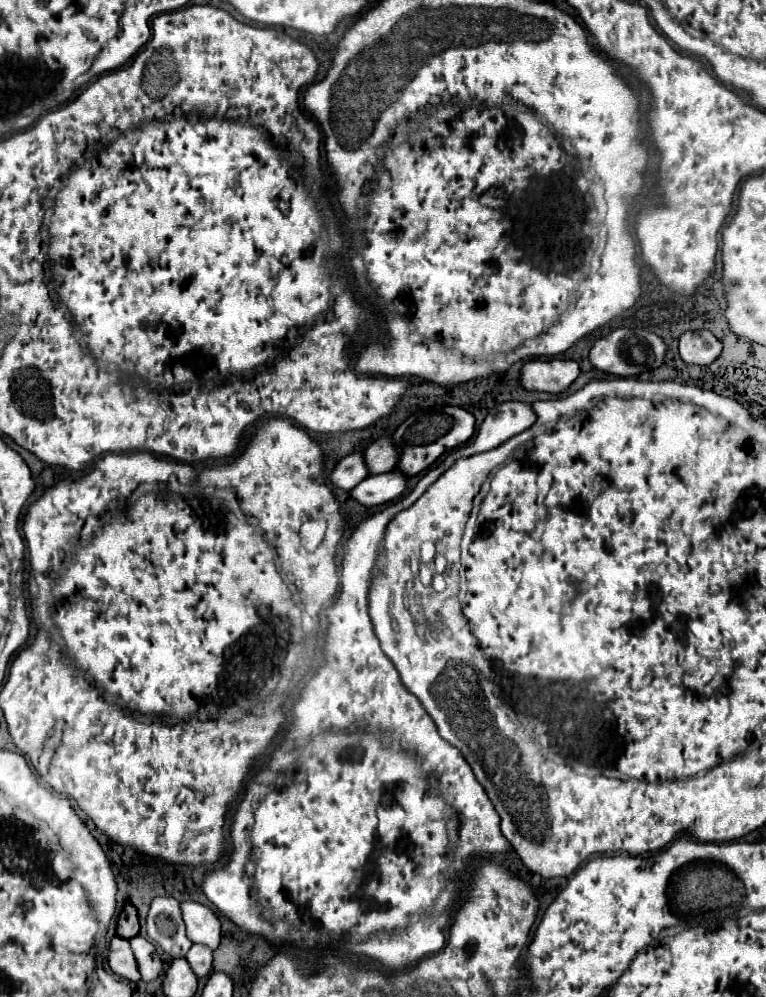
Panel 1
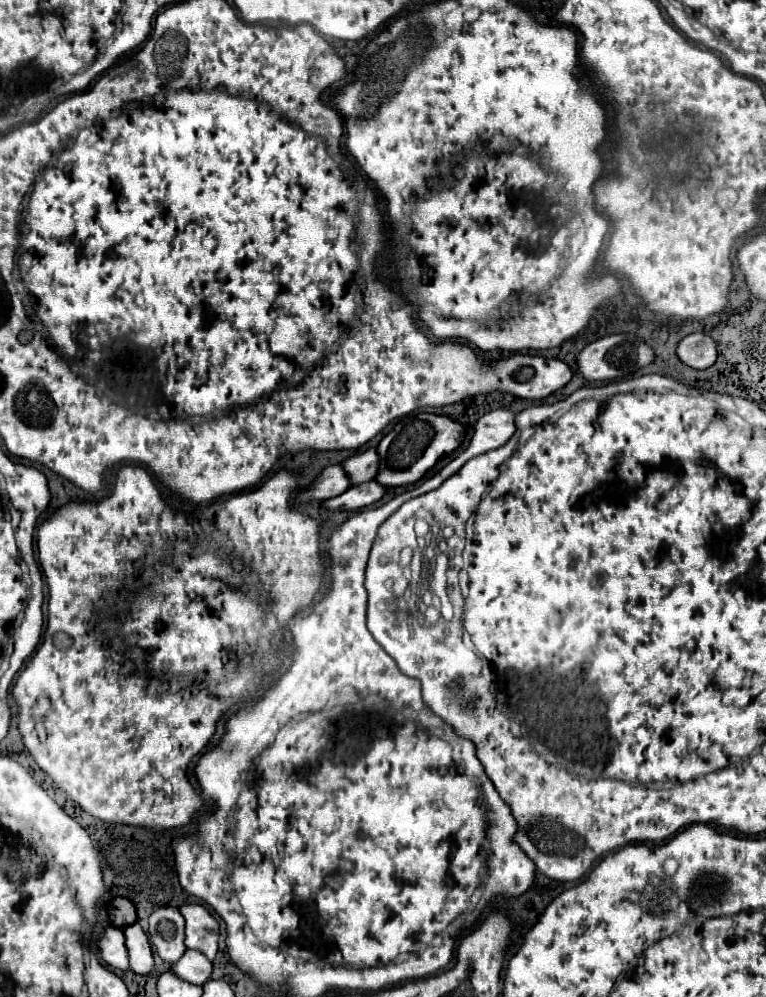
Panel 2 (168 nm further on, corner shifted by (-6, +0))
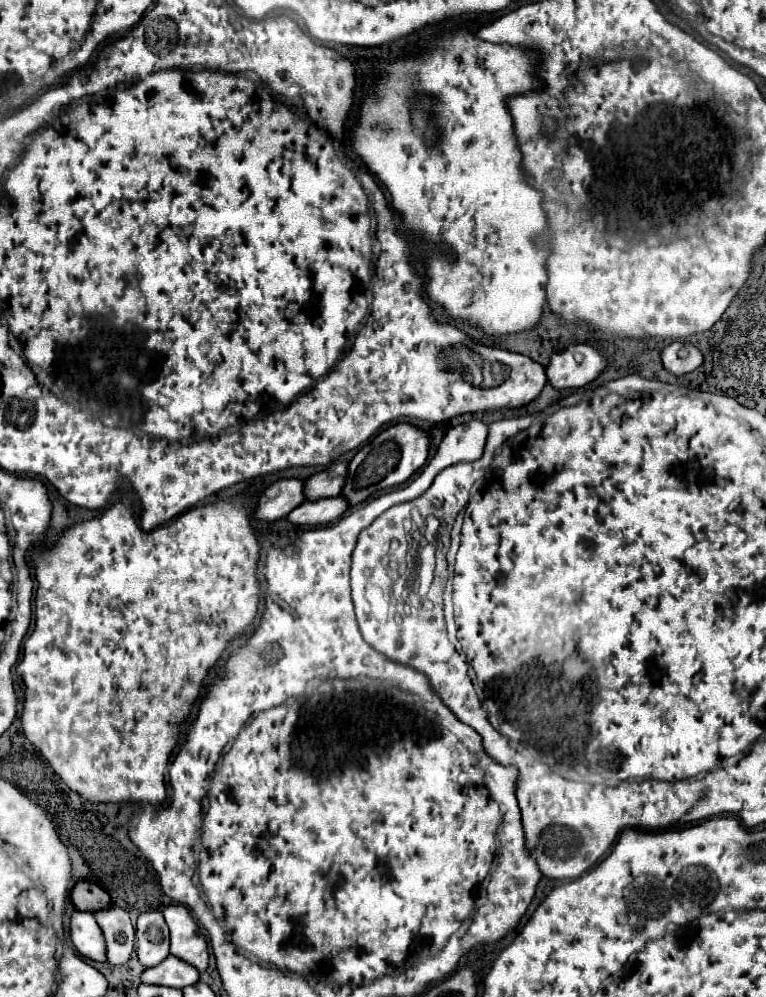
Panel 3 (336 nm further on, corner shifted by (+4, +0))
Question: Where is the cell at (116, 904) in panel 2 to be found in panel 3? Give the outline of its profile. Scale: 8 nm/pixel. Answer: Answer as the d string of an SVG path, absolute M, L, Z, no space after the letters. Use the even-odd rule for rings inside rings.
M78 881L76 887L72 889L72 903L76 905L78 911L104 911L112 907L110 895L96 883L90 881Z

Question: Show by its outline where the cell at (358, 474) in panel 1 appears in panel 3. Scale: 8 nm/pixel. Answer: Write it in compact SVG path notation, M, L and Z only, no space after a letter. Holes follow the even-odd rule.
M280 479L262 493L256 517L262 521L274 521L286 517L300 503L304 503L304 481Z

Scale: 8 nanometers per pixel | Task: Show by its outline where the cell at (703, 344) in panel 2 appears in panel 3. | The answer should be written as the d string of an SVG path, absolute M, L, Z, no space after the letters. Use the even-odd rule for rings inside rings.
M674 341L668 347L664 347L664 367L674 375L684 375L702 363L702 353L698 347L682 341Z

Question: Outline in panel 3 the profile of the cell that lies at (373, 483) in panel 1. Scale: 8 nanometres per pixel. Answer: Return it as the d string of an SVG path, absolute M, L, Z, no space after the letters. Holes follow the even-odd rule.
M338 495L334 499L326 497L324 501L304 501L288 515L288 519L298 525L320 525L336 521L346 511L348 511L348 499Z

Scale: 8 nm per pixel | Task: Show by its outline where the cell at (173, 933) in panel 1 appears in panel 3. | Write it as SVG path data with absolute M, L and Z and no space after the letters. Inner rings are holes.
M146 911L138 917L136 923L136 943L138 959L146 967L154 967L164 961L170 953L168 943L168 925L160 911Z

